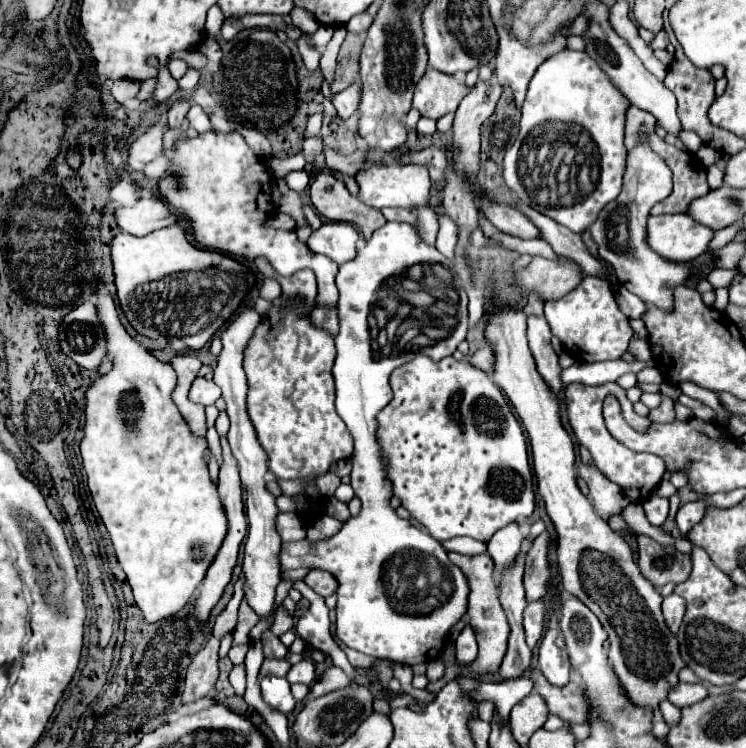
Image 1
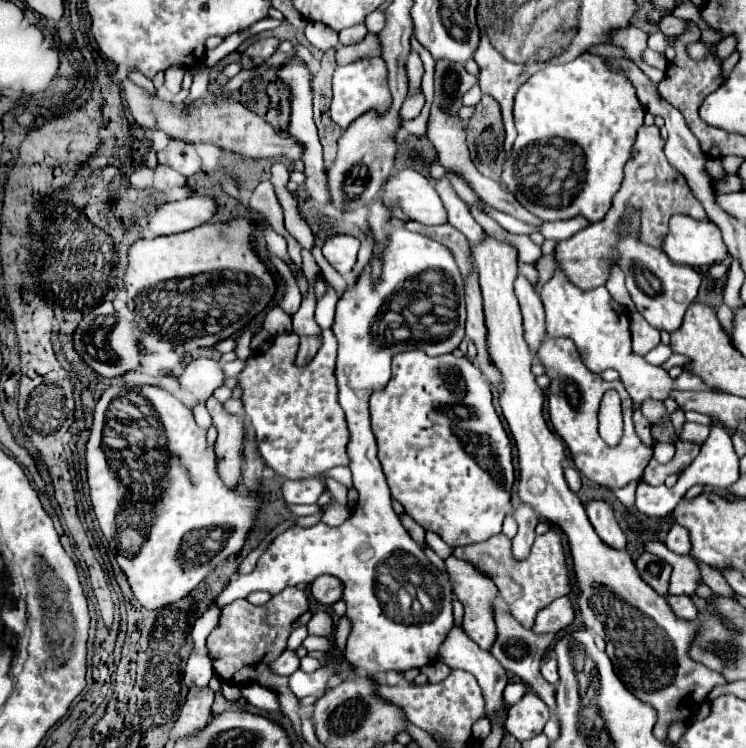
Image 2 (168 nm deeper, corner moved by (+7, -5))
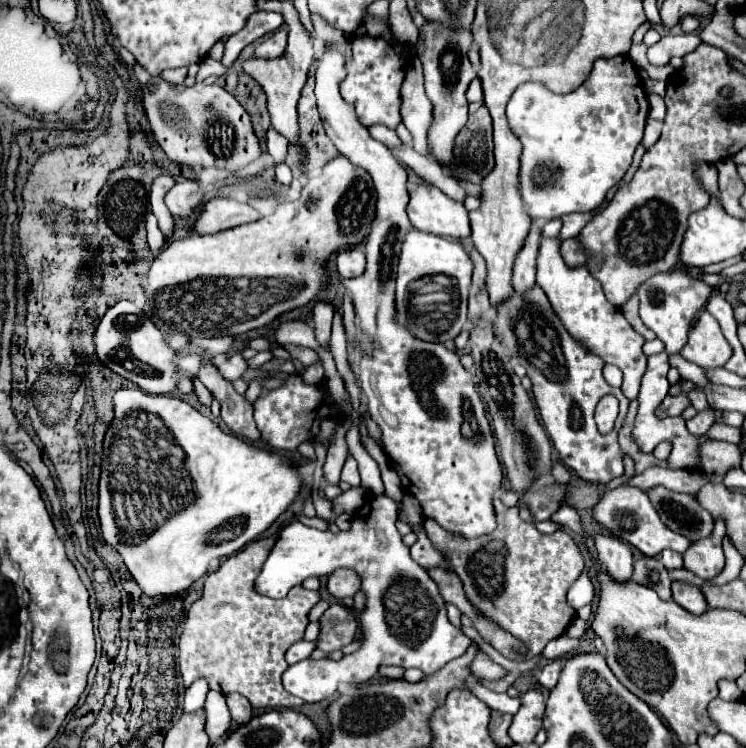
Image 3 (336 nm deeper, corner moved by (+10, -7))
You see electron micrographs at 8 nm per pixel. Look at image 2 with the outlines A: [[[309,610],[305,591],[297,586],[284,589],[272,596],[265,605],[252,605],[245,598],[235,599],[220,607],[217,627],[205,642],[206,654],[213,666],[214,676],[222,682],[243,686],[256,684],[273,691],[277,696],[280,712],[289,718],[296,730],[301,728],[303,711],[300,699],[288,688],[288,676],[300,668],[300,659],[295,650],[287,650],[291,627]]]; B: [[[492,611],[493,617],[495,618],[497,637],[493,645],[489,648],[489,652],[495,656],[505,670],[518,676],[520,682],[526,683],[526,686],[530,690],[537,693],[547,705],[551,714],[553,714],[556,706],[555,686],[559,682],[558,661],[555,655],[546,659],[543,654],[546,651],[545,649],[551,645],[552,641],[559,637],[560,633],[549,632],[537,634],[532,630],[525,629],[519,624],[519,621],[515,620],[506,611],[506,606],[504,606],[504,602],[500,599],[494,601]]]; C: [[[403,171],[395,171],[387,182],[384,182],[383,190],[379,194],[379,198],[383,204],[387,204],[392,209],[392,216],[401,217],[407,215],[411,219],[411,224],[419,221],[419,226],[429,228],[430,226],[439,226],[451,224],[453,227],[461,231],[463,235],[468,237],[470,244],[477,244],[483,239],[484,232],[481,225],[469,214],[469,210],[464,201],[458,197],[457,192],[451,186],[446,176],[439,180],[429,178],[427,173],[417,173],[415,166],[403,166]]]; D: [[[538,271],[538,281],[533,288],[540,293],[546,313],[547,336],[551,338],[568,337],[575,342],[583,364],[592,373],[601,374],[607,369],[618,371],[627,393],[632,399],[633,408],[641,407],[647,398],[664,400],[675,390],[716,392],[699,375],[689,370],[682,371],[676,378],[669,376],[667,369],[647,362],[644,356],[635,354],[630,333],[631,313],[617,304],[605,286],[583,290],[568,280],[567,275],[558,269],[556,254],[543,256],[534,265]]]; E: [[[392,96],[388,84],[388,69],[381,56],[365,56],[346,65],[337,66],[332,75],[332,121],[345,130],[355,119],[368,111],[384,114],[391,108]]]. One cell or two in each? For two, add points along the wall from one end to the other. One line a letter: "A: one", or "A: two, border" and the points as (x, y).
A: two, border (286, 650), (269, 667), (278, 674), (287, 676)
B: two, border (545, 658), (539, 665), (539, 672), (545, 680), (554, 686)
C: two, border (433, 181), (433, 186), (446, 210), (448, 223)
D: two, border (557, 267), (542, 285), (540, 292)
E: one

